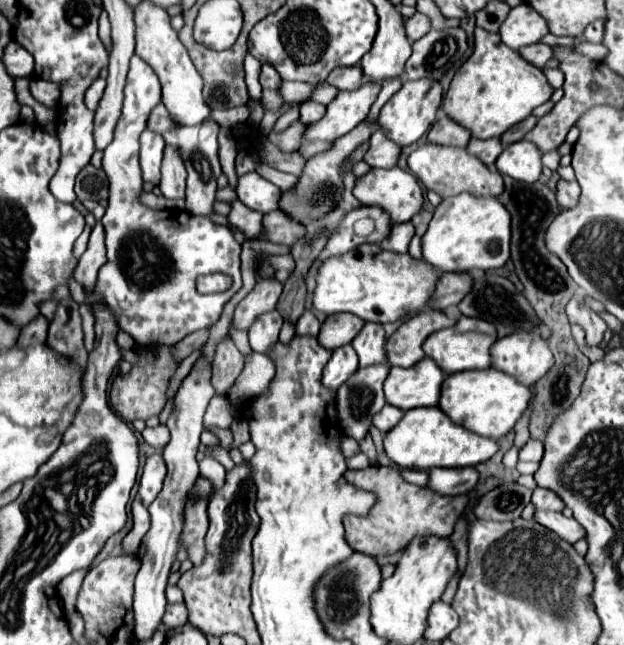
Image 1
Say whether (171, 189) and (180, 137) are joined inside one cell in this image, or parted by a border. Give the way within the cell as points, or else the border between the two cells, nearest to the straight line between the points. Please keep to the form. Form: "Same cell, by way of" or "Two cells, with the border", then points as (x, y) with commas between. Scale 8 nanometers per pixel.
Two cells, with the border (166, 145), (175, 147), (177, 149), (177, 152), (181, 155), (182, 161), (186, 166), (187, 187), (185, 190), (184, 201)

